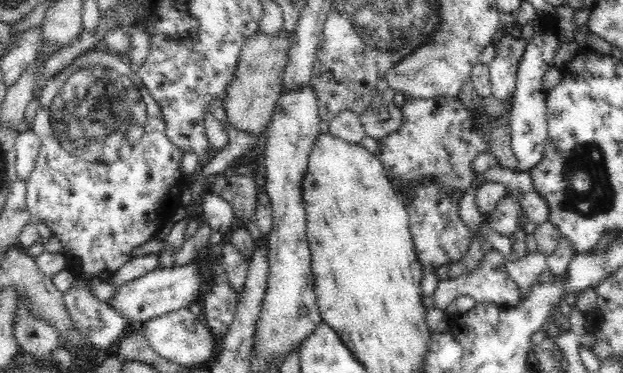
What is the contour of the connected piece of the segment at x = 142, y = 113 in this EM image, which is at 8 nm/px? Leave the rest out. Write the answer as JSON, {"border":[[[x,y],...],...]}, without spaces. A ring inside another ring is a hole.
{"border":[[[99,48],[80,54],[75,60],[71,61],[61,72],[51,78],[41,80],[41,96],[39,96],[39,108],[32,123],[33,132],[40,138],[41,146],[38,152],[37,162],[33,167],[32,173],[27,180],[26,205],[31,213],[30,222],[44,222],[51,230],[52,234],[61,241],[63,245],[63,256],[66,264],[73,270],[75,284],[67,291],[63,292],[65,307],[69,311],[69,317],[73,319],[73,327],[77,333],[85,334],[87,343],[99,347],[101,350],[112,350],[121,336],[127,331],[129,320],[125,319],[121,313],[113,310],[109,303],[101,302],[90,291],[89,282],[102,272],[113,273],[119,270],[123,264],[132,258],[131,252],[135,248],[150,241],[167,226],[167,222],[175,216],[177,208],[183,207],[181,193],[186,185],[186,177],[181,173],[181,159],[183,151],[171,142],[165,133],[165,121],[163,120],[159,104],[150,96],[147,87],[142,84],[136,70],[131,68],[131,61],[125,54],[113,54],[109,51],[102,51]]]}

